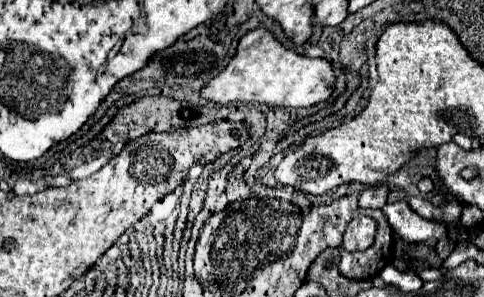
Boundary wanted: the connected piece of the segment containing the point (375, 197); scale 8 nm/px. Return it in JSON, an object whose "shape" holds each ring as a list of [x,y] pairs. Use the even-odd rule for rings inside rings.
{"shape":[[[378,184],[372,188],[366,188],[360,196],[360,206],[362,208],[384,208],[388,202],[388,194],[390,194],[390,186],[388,184]]]}

